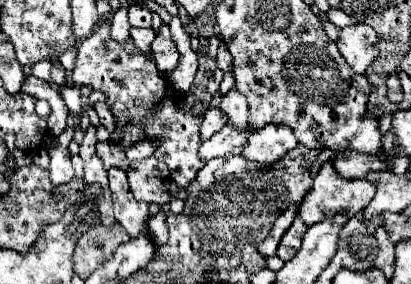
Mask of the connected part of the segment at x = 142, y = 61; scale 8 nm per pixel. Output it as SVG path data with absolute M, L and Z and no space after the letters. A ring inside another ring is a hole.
M103 20L91 32L91 36L87 36L79 44L77 64L73 68L73 82L77 86L89 86L93 90L99 90L107 96L105 102L111 114L115 116L115 134L121 136L121 140L115 144L121 150L127 150L143 140L157 142L153 156L169 166L171 178L179 188L187 188L195 180L197 172L205 166L197 156L197 148L201 146L199 130L201 130L203 112L218 92L219 80L221 78L222 81L223 72L211 66L211 62L215 60L209 54L197 52L199 72L195 76L195 82L187 92L177 92L169 84L169 76L157 70L155 58L149 58L145 52L141 52L131 38L123 44L115 42L109 32L111 32L111 22ZM103 44L107 44L107 50L103 50ZM205 70L213 70L213 77L207 78ZM199 102L203 108L199 114L193 114L193 106Z

